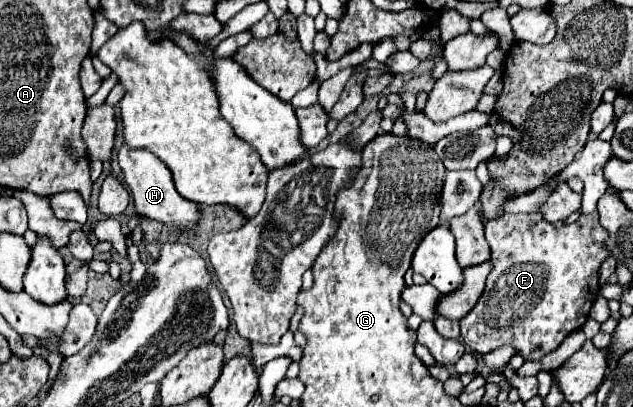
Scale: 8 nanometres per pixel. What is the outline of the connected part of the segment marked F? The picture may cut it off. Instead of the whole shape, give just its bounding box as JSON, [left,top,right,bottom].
[460,214,610,360]

